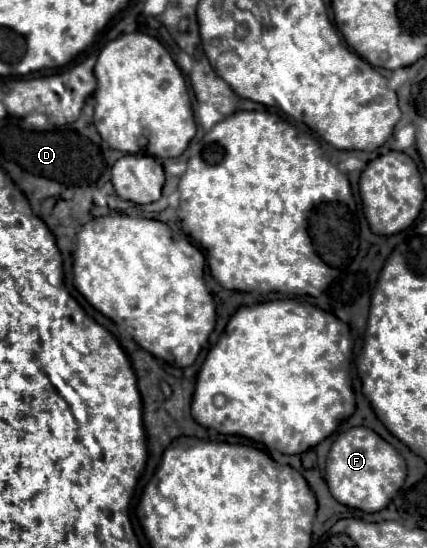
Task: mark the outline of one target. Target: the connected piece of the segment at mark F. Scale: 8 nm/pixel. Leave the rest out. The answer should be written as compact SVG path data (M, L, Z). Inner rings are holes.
M349 428L337 436L329 450L325 478L337 502L363 512L379 512L399 492L401 484L405 482L405 472L407 468L403 456L379 434L375 434L371 428Z

